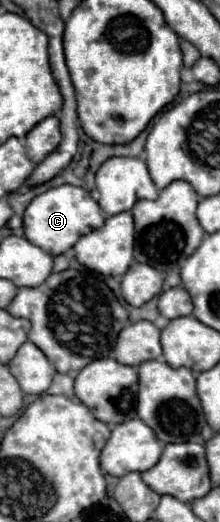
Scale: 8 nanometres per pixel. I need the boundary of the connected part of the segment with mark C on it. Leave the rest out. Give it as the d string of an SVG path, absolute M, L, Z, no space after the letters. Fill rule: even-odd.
M60 185L52 187L40 195L36 195L24 211L24 233L28 241L40 245L52 257L68 251L84 233L98 229L104 225L104 213L100 205L90 197L88 191L76 185Z

